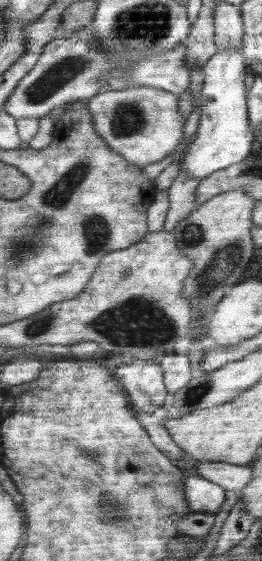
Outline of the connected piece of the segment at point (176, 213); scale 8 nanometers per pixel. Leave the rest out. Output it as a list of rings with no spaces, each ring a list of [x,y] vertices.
[[[179,173],[175,181],[168,188],[170,208],[162,230],[175,231],[177,224],[187,218],[195,207],[195,192],[199,184],[199,177],[191,177],[187,173]]]

